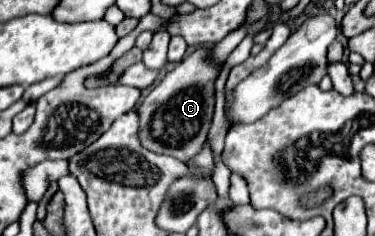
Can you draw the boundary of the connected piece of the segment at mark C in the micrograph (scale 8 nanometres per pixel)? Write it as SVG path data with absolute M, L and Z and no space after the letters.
M209 47L195 49L179 65L175 65L173 71L167 73L139 105L137 109L139 141L145 149L187 161L203 145L211 127L213 105L215 105L213 81L221 69L221 67L211 67L207 55L209 55Z

